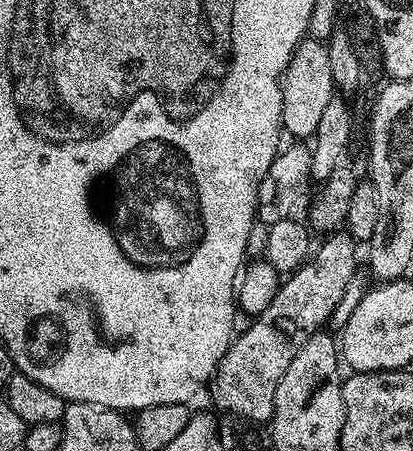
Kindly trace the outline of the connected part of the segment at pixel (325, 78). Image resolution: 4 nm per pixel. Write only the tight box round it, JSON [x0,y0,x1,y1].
[281,37,336,141]

